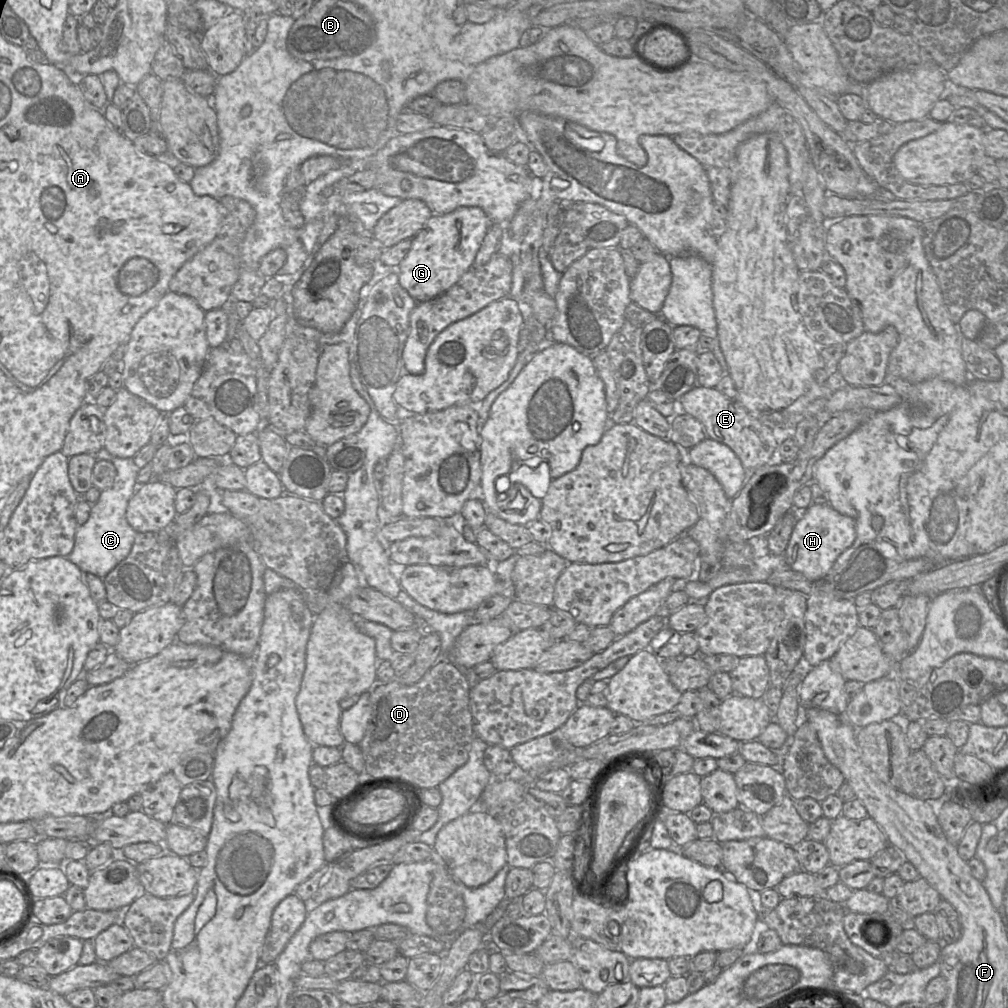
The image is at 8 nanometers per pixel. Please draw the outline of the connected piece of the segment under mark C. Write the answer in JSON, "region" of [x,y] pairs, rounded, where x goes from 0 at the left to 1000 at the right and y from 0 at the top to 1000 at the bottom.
{"region":[[[103,443],[93,452],[96,457],[110,457],[116,467],[115,473],[112,482],[101,487],[97,497],[91,501],[87,516],[82,521],[77,522],[73,544],[67,554],[81,567],[90,568],[102,574],[127,552],[135,534],[136,528],[125,515],[125,505],[129,494],[137,483],[138,463],[132,454],[112,452]]]}

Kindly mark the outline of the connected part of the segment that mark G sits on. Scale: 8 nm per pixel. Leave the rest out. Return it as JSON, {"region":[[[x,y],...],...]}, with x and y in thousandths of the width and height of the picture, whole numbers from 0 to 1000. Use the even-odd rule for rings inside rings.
{"region":[[[456,205],[444,212],[430,212],[409,236],[407,249],[396,262],[396,281],[414,300],[431,297],[463,270],[471,258],[487,219],[476,205]]]}

